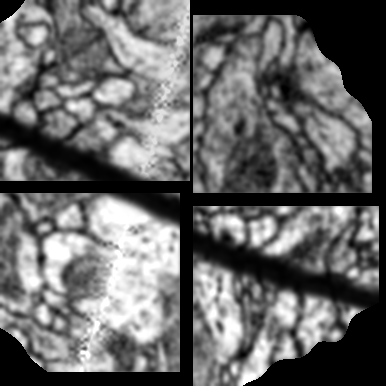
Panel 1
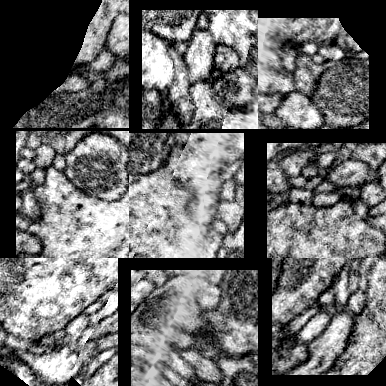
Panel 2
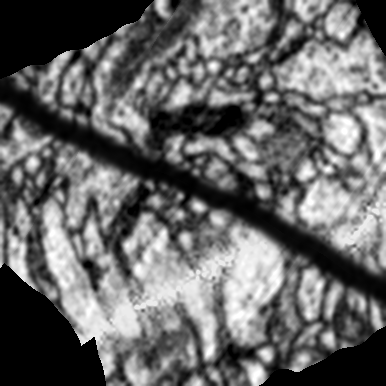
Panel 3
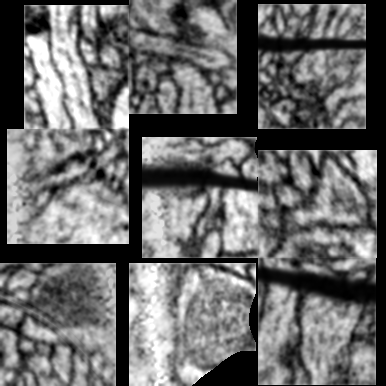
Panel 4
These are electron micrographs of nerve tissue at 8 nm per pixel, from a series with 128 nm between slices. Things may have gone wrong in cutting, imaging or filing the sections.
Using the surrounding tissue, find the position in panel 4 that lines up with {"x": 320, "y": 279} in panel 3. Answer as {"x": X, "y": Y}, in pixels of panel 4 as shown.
{"x": 180, "y": 73}

